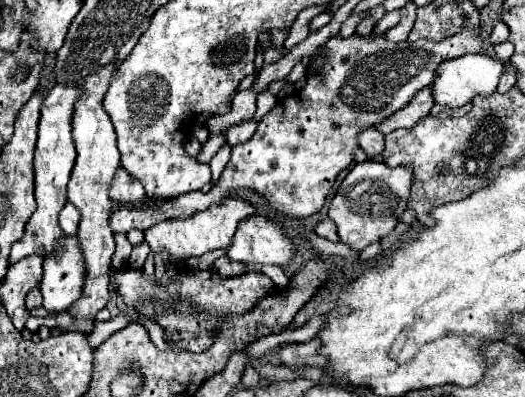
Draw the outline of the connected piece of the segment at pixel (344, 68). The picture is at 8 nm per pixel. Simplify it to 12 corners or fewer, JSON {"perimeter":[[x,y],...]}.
{"perimeter":[[331,36],[207,194],[115,206],[115,234],[231,196],[313,216],[357,134],[429,86],[443,42]]}

